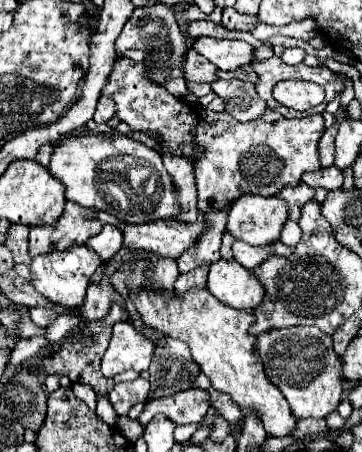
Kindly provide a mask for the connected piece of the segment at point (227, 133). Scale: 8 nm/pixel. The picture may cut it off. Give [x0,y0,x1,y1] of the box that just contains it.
[102,58,324,216]

